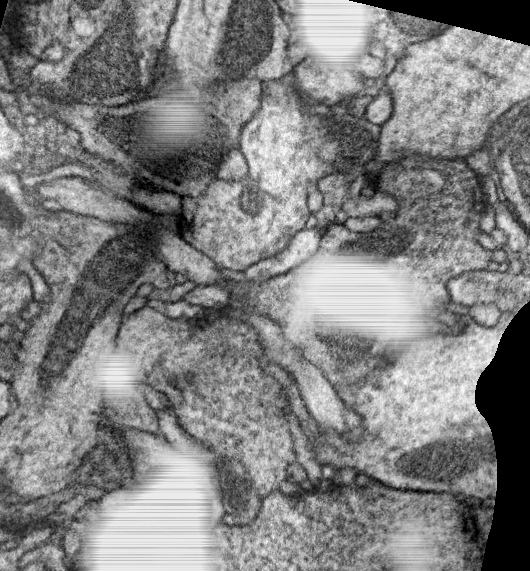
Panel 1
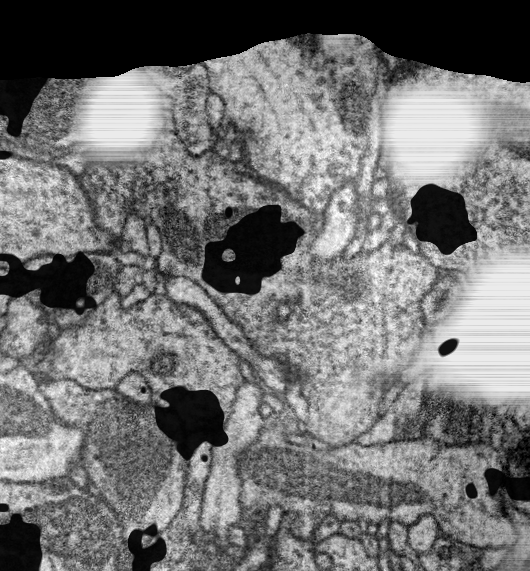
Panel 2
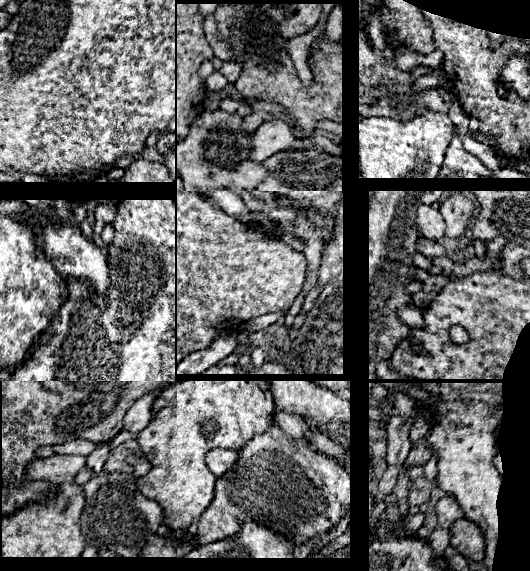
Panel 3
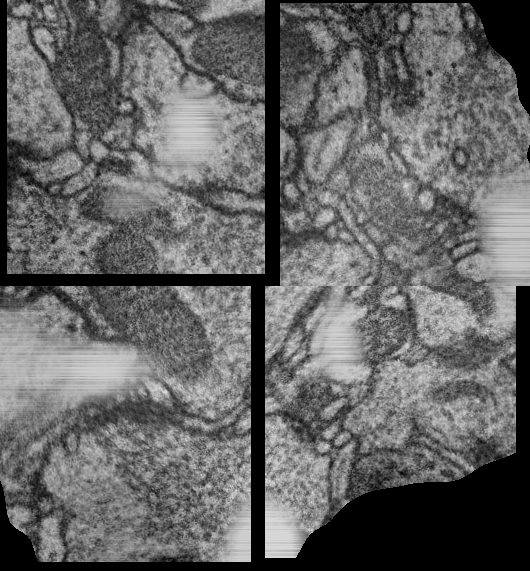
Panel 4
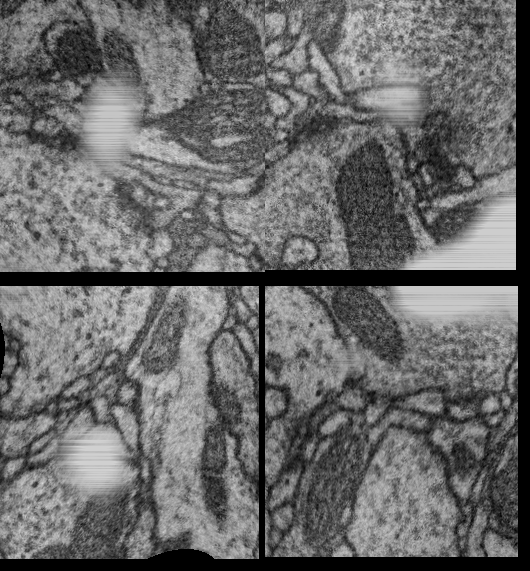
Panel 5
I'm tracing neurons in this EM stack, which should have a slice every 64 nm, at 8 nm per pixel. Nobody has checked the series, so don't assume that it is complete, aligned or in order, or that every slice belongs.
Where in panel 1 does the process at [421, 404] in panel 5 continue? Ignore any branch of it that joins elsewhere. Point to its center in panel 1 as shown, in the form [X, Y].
[364, 224]

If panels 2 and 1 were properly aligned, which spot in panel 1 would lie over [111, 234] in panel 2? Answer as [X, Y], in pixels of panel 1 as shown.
[387, 179]

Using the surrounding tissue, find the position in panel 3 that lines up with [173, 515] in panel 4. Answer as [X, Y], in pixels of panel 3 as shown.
[51, 94]

